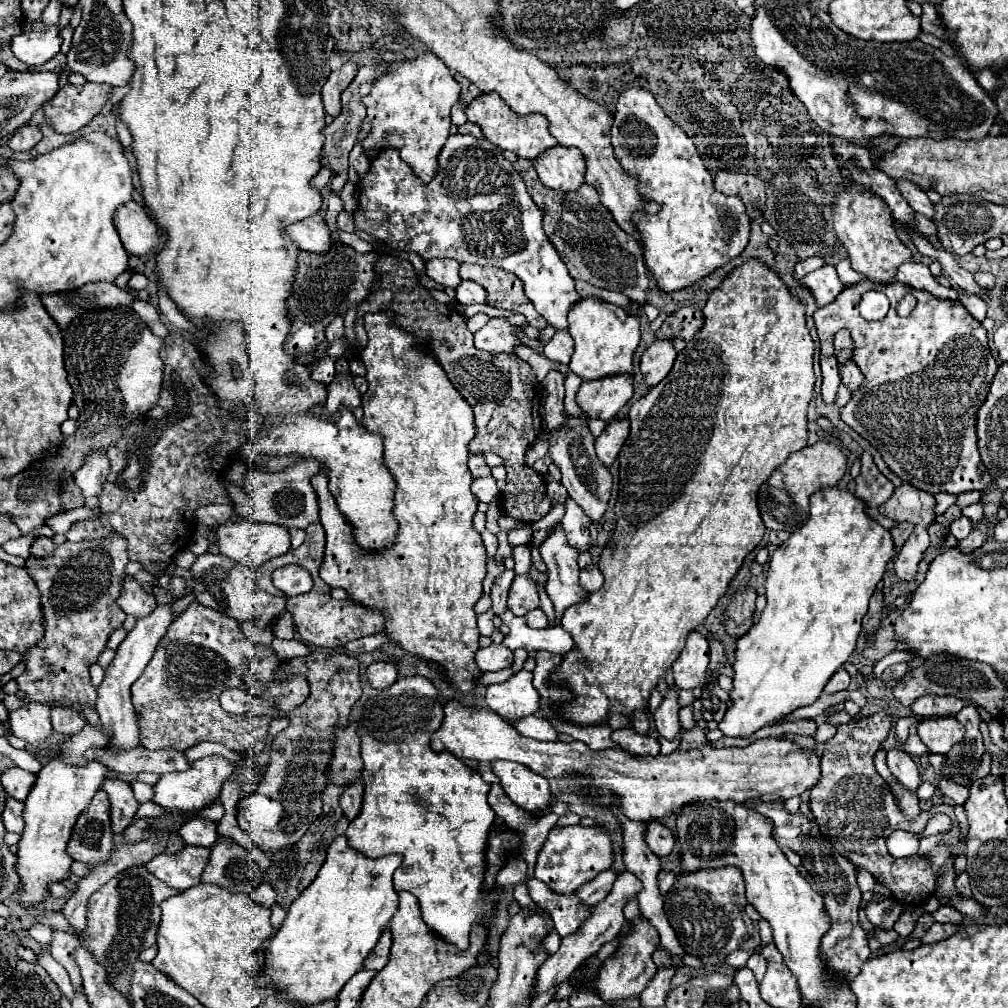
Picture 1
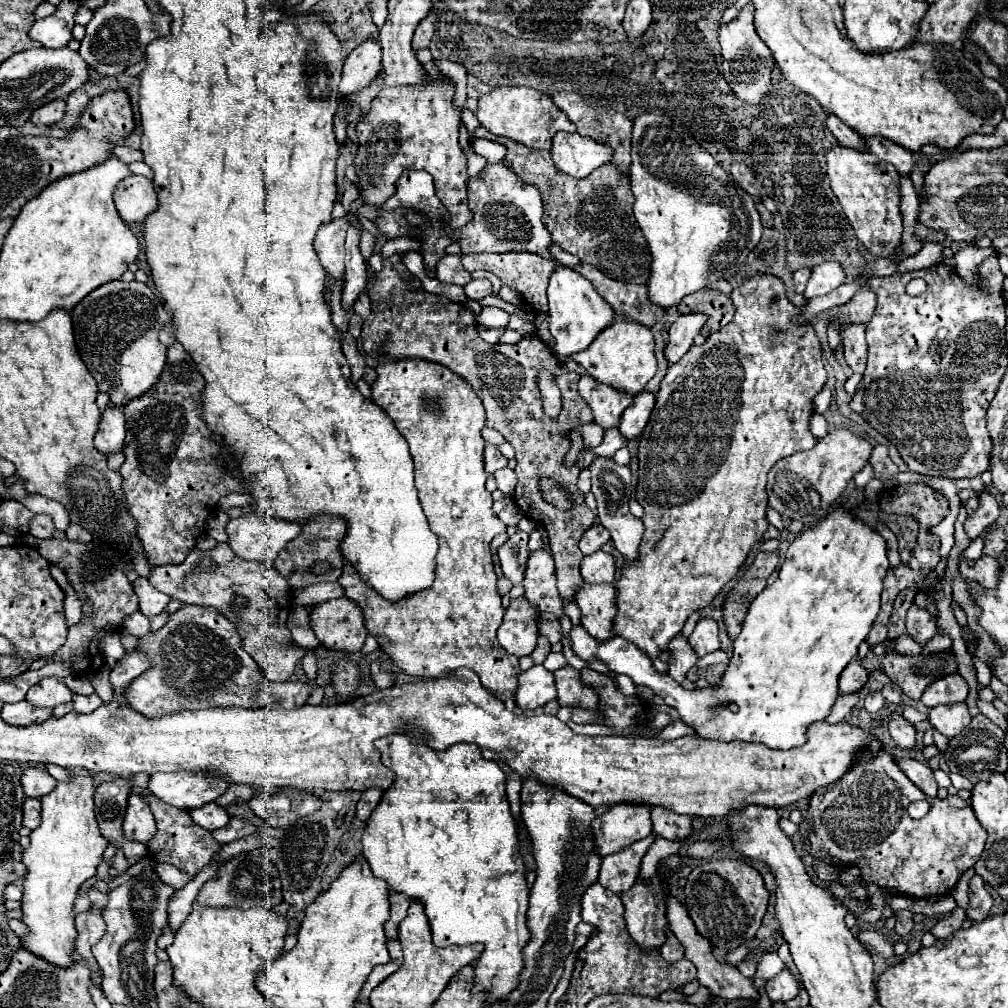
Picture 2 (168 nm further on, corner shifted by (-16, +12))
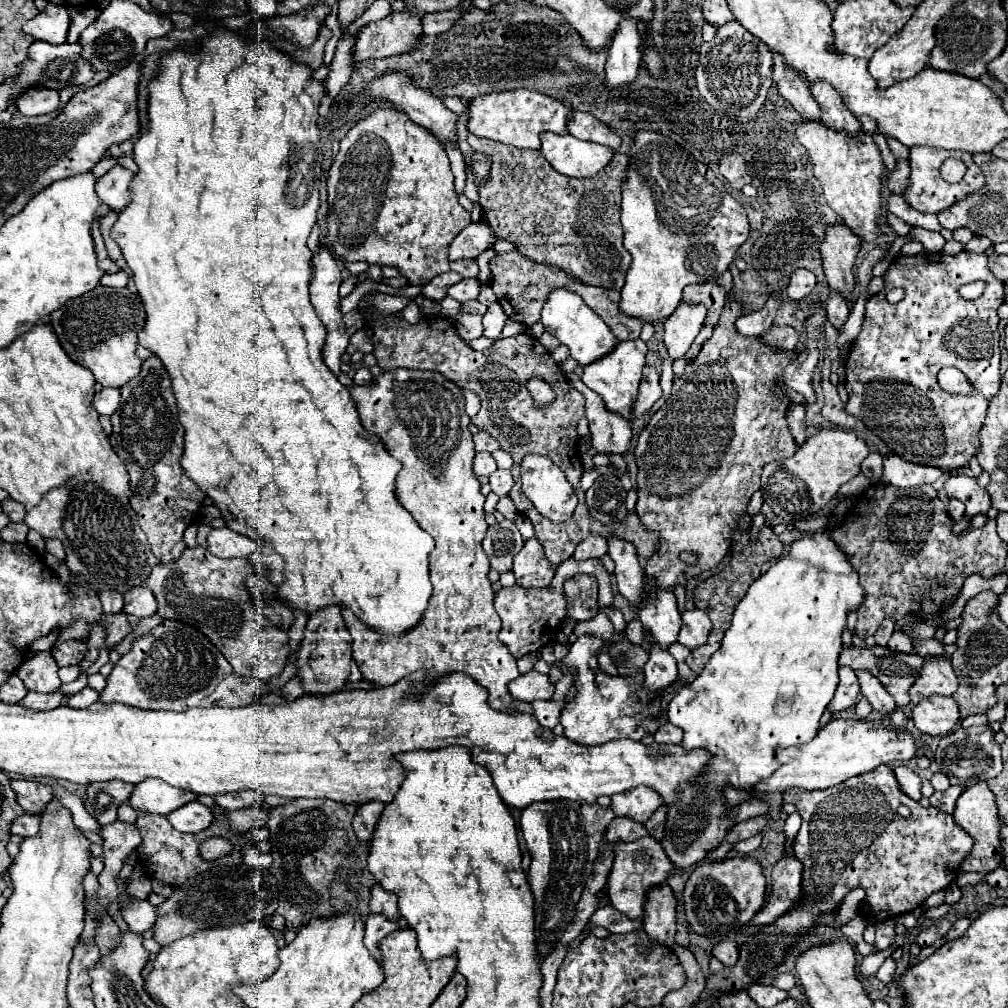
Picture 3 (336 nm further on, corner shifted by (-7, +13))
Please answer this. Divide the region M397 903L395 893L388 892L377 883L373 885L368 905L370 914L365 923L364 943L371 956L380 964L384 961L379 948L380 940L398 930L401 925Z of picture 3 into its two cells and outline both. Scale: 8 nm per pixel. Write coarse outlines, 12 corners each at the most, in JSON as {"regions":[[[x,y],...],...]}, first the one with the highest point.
{"regions":[[[377,883],[368,905],[370,913],[401,922],[395,893]],[[370,913],[365,923],[364,943],[371,956],[384,961],[380,940],[401,922]]]}

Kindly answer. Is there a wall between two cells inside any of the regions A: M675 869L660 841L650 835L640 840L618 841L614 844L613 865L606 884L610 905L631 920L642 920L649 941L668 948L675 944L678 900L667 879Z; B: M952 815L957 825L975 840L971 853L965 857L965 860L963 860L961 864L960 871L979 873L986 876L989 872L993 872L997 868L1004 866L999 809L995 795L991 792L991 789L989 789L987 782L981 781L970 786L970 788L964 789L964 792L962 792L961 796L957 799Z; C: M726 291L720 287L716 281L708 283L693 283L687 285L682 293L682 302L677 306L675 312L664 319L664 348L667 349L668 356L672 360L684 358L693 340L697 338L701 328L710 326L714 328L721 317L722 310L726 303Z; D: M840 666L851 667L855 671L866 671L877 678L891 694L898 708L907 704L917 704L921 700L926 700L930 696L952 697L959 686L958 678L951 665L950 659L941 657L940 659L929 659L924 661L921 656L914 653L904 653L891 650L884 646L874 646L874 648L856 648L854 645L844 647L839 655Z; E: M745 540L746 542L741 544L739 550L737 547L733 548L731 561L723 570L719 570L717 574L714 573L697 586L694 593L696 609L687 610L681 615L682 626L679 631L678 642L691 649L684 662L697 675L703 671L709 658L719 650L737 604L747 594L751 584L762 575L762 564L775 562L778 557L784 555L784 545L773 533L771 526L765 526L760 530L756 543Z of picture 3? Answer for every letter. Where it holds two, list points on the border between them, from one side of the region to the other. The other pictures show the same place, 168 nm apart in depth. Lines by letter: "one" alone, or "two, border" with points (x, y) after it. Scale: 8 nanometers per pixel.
A: two, border (666, 883), (664, 882), (653, 887), (646, 894), (645, 915), (642, 919)
B: one
C: two, border (682, 301), (686, 303), (699, 303), (705, 309), (704, 325)
D: two, border (924, 661), (920, 672), (908, 690), (910, 701)
E: two, border (696, 609), (701, 609), (706, 614), (711, 627), (707, 639), (691, 651)

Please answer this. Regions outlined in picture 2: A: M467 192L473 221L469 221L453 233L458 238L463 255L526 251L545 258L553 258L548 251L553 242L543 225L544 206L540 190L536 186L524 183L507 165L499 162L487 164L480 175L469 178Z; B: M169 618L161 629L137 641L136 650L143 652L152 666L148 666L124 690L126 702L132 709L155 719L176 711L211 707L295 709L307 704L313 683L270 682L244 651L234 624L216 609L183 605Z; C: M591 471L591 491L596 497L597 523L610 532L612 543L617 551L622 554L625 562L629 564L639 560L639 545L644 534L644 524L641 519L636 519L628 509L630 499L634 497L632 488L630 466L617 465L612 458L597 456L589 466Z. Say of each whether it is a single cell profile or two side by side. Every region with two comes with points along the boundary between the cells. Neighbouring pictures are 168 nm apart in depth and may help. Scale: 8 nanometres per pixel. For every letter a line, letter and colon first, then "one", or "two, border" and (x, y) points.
A: one
B: one
C: one

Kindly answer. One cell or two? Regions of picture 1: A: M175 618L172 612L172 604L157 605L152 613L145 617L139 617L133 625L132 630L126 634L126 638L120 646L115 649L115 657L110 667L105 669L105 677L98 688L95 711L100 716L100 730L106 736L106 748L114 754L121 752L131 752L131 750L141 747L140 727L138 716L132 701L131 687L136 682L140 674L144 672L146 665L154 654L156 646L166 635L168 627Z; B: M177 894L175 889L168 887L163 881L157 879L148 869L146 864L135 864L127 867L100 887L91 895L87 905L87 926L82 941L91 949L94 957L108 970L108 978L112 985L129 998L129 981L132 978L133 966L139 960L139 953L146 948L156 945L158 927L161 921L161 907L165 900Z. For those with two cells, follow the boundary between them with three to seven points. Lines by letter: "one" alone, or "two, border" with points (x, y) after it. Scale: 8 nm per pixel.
A: one
B: one

